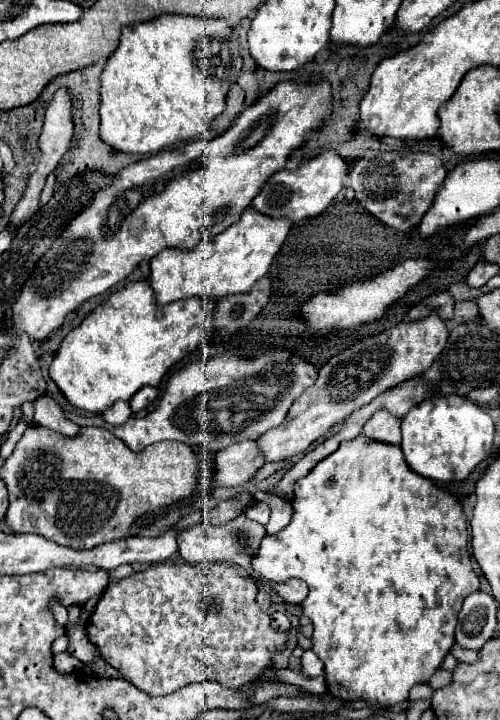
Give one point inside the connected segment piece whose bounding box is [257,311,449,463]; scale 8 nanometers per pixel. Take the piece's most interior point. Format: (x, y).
(354, 377)

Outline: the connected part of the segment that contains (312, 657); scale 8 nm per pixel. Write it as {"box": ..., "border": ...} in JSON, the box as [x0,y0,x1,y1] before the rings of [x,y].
{"box":[301,649,323,677],"border":[[[309,649],[301,657],[301,673],[305,677],[319,677],[323,675],[323,663],[317,659],[317,655]]]}

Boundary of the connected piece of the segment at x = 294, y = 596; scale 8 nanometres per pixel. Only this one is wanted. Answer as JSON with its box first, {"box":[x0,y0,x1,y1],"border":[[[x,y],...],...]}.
{"box":[274,579,307,603],"border":[[[301,579],[274,584],[274,589],[287,603],[303,603],[303,599],[307,597],[307,585]]]}

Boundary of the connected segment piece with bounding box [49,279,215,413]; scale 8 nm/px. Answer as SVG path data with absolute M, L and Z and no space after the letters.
M147 279L131 281L65 335L49 375L73 407L103 413L119 399L129 401L145 385L157 387L177 361L213 335L215 301L191 297L157 305L153 295Z

